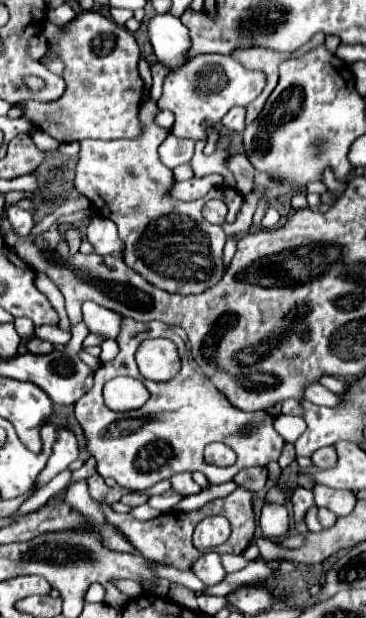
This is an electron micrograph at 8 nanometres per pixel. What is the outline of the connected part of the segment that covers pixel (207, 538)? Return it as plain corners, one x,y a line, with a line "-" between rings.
221,515
217,517
205,517
197,529
195,529
195,545
197,549
217,547
225,543
229,537
229,521

